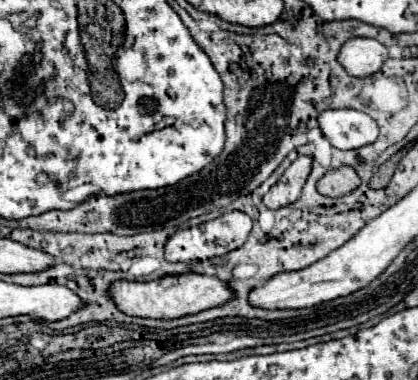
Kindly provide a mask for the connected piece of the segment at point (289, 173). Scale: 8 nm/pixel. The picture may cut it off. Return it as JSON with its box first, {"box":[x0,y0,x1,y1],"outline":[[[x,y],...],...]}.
{"box":[262,156,312,210],"outline":[[[298,156],[282,174],[282,178],[268,190],[268,194],[262,198],[264,206],[270,210],[278,210],[282,206],[288,206],[300,198],[300,192],[304,188],[304,182],[310,174],[312,158],[310,156]]]}

